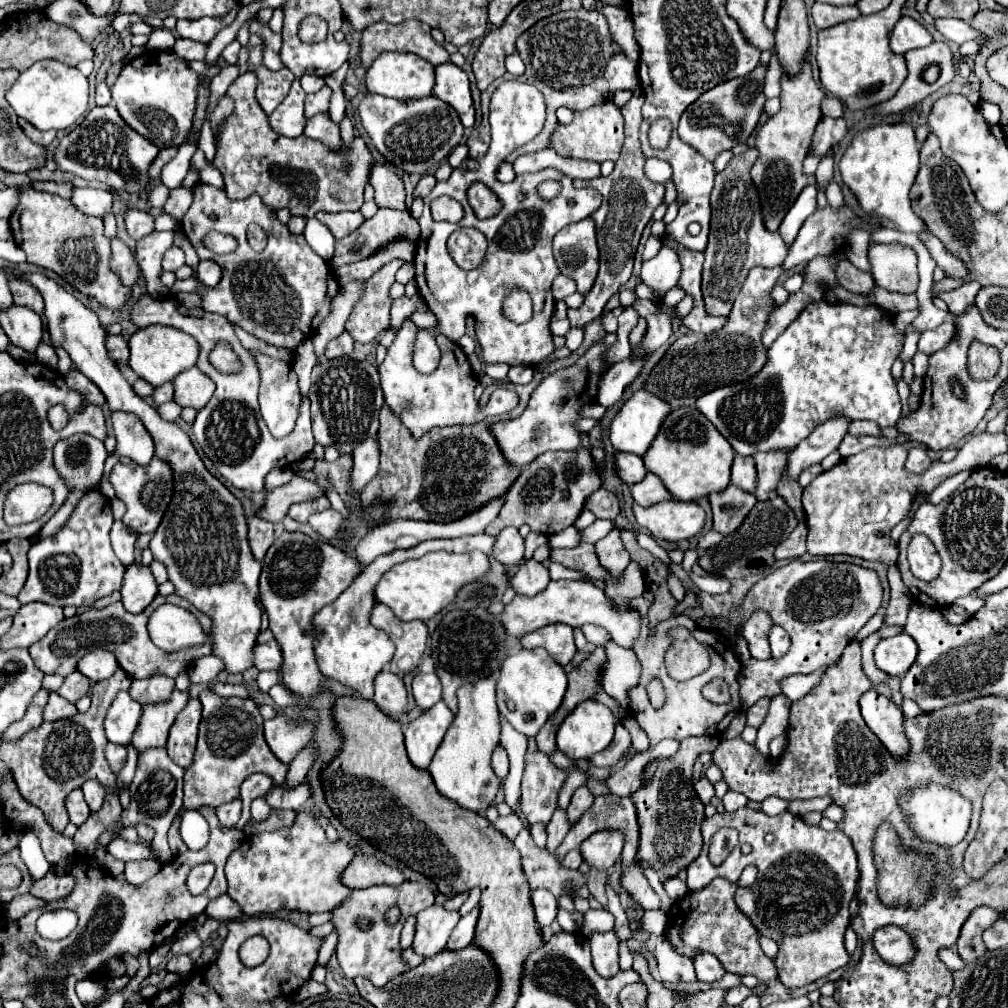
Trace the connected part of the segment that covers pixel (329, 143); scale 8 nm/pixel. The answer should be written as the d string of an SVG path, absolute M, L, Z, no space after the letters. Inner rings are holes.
M320 113L312 119L308 119L308 125L304 129L306 137L318 139L320 143L324 143L330 151L338 151L342 147L342 139L340 139L340 129L336 123L330 121L328 113Z

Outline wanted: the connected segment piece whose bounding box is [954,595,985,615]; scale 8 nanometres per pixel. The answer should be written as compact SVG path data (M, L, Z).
M968 595L962 598L958 598L954 604L964 607L967 611L969 611L969 613L971 613L971 615L974 615L984 606L985 601L983 599Z

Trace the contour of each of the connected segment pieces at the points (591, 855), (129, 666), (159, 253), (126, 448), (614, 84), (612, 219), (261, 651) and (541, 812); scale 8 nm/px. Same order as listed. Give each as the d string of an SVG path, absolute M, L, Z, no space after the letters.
M604 829L604 831L596 831L594 835L590 835L582 845L582 857L594 867L594 869L610 869L618 857L622 855L622 847L624 847L624 833L622 831L614 831L614 829Z
M156 595L156 599L138 615L132 615L124 609L122 603L112 603L104 609L90 609L90 611L82 611L70 619L64 619L60 621L54 629L50 629L38 643L30 645L30 655L34 659L34 665L44 671L44 673L60 673L60 675L70 675L74 669L76 669L76 663L92 649L100 647L100 649L108 649L116 655L120 667L132 677L132 679L144 679L144 677L150 677L152 673L164 673L168 677L176 677L178 671L184 667L184 665L192 665L196 659L204 657L204 655L210 655L212 651L212 643L208 641L206 645L194 645L194 647L188 647L188 649L180 649L176 653L166 653L162 649L158 649L156 645L152 645L150 637L148 637L148 631L146 631L146 623L148 623L148 617L150 613L162 605L162 603L174 603L178 607L184 607L188 609L190 613L196 615L196 619L200 623L206 623L206 633L210 631L210 619L200 613L198 609L194 609L186 599L180 599L178 595Z
M154 231L152 235L146 235L144 239L140 239L136 243L136 261L144 273L148 293L154 299L168 297L168 289L160 281L160 273L162 273L160 263L162 263L164 251L168 251L168 247L172 247L172 233L170 231L168 233Z
M112 411L112 427L116 435L116 455L106 459L102 477L109 477L113 467L119 462L120 455L128 455L134 463L146 465L154 455L154 443L148 431L142 427L136 415L126 411Z
M616 53L610 57L606 69L604 69L604 77L610 83L610 91L618 91L618 89L630 89L634 91L640 81L638 81L638 65L634 61L630 61L626 55Z
M636 89L632 93L632 99L620 109L624 117L624 127L626 127L626 141L620 153L620 159L616 161L614 171L608 177L598 177L598 179L574 179L574 185L588 185L600 191L604 197L602 207L592 215L596 223L596 233L598 233L598 247L600 247L600 273L596 277L596 283L592 291L586 295L582 307L578 309L568 309L568 319L572 327L584 327L586 323L598 319L602 315L604 305L608 299L620 291L620 287L630 279L632 275L632 265L634 265L634 253L640 241L640 235L650 221L654 209L664 201L664 185L652 183L646 173L644 173L644 163L646 157L640 147L640 123L642 123L642 113L640 107L644 103L644 93L642 89Z
M276 641L254 647L254 667L258 671L280 669L280 665L282 665L282 653L280 653L280 647Z
M530 739L526 753L526 771L522 779L522 805L524 817L530 825L548 825L558 803L560 787L566 773L558 769L548 755L536 749L536 741Z

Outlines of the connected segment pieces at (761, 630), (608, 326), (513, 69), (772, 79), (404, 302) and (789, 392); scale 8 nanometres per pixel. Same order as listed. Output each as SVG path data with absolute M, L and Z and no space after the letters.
M756 611L748 623L742 627L742 635L750 643L750 653L754 659L770 659L770 645L768 645L768 631L772 627L772 621L764 611Z
M616 307L614 311L602 315L602 327L606 333L616 333L616 319L618 319L620 311L622 311L622 307Z
M514 53L514 55L510 55L510 57L506 59L506 69L508 69L508 73L512 73L512 75L516 75L516 77L524 75L524 71L526 71L526 67L524 67L524 63L522 63L522 59L520 59L518 53Z
M775 49L772 50L772 57L768 67L762 92L766 98L779 97L781 93L780 79L783 69L778 61Z
M416 293L416 295L412 295L412 297L400 297L400 299L396 299L394 303L392 303L392 327L396 327L396 329L400 329L400 325L402 325L402 321L406 319L406 317L410 317L416 309L420 309L424 305L424 299Z
M844 301L810 303L772 343L762 371L744 383L726 385L702 395L696 401L696 407L740 455L754 455L758 451L782 451L790 455L796 443L806 439L820 423L834 415L872 419L880 427L894 427L900 419L902 405L890 369L900 355L902 345L904 333L896 329L896 319L874 303L868 303L868 307L856 307Z

